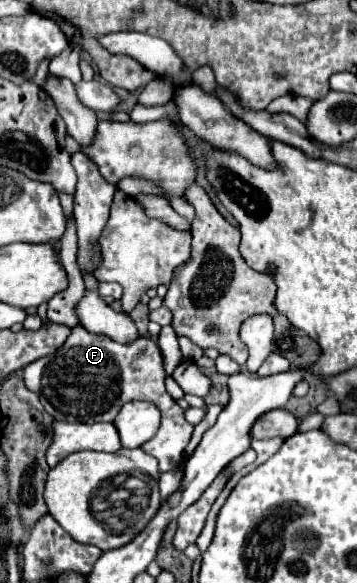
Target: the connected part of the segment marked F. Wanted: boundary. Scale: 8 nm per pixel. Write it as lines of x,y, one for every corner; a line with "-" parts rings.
73,327
63,347
23,369
23,381
29,391
39,395
45,411
57,421
111,423
119,409
131,399
149,399
151,403
157,403
157,409
161,411
161,427
155,439
141,445
141,449
159,461
161,473
179,463
193,433
193,425
185,421
183,409
165,391
163,357
159,347
147,337
137,337
133,343
117,343
107,335
93,335
83,327

